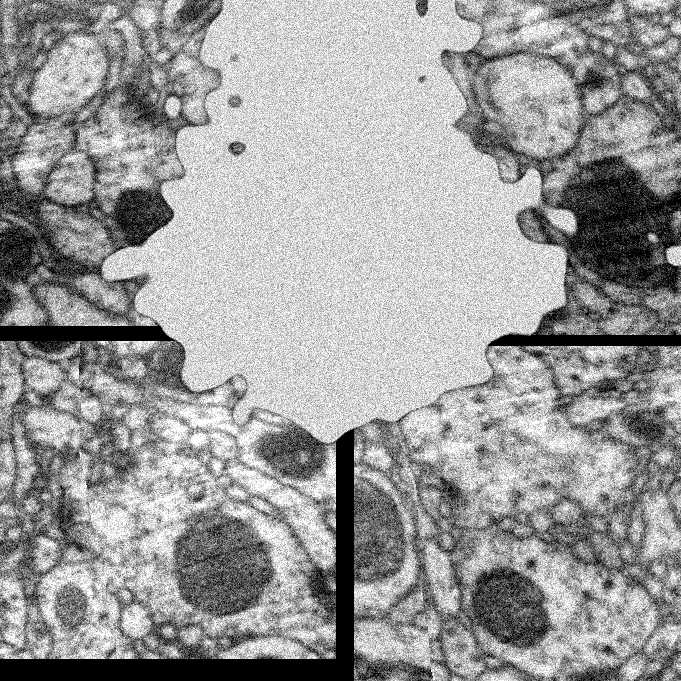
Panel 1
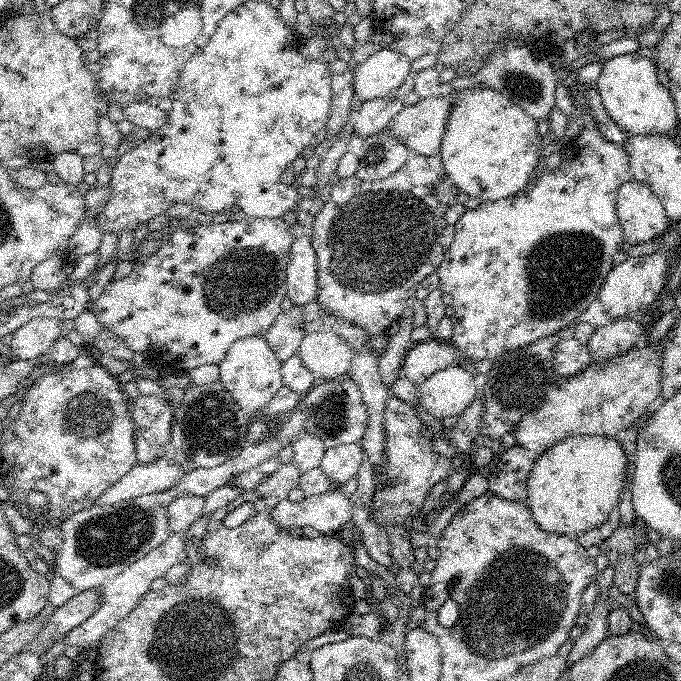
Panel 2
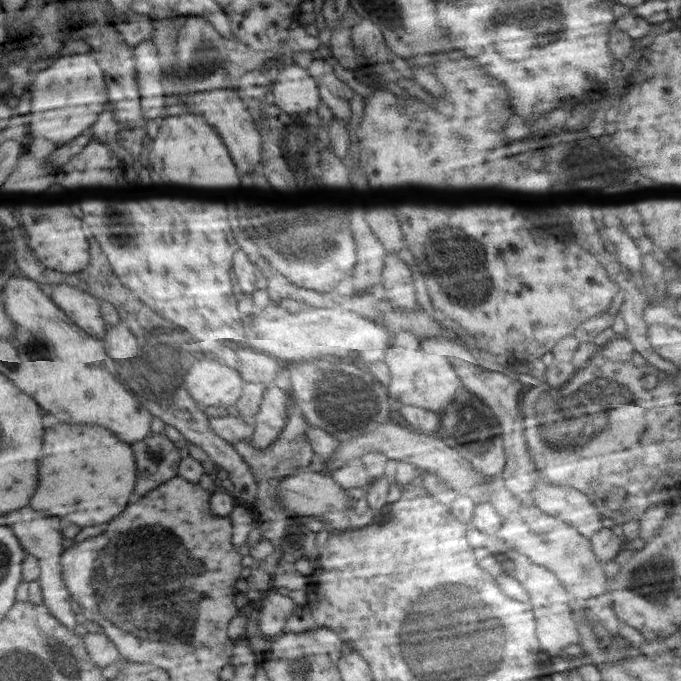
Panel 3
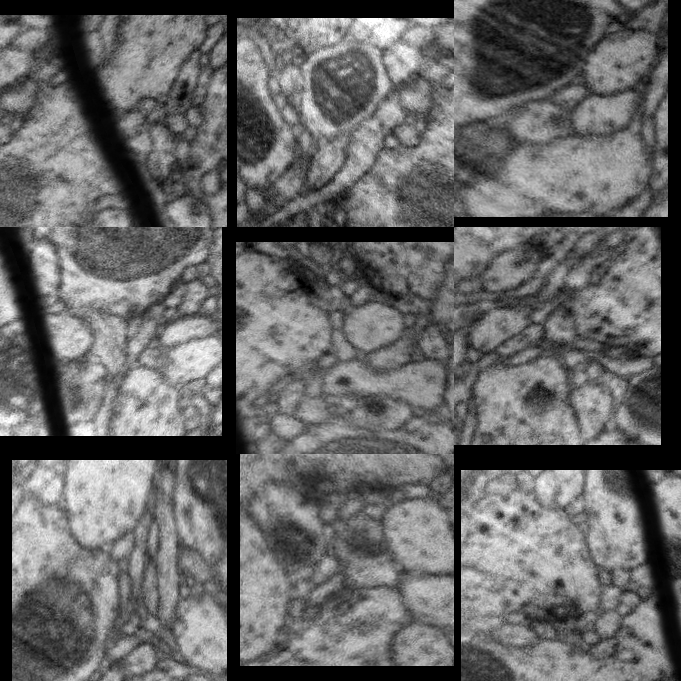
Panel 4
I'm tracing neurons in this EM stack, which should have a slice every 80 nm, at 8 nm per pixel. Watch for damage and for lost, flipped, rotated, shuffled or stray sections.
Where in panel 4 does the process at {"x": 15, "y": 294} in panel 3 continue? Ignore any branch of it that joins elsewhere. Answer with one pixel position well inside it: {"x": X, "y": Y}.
{"x": 590, "y": 174}

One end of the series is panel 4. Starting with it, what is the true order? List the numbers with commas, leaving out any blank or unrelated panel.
4, 2, 1, 3

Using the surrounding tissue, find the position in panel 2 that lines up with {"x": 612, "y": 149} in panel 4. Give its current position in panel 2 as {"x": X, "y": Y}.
{"x": 616, "y": 373}

